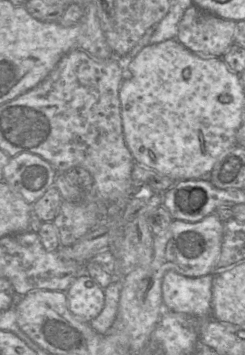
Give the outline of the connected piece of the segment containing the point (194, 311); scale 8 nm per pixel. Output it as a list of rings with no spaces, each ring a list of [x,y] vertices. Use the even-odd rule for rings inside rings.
[[[167,271],[162,279],[164,309],[185,313],[190,318],[212,319],[212,285],[219,271],[200,277]]]

